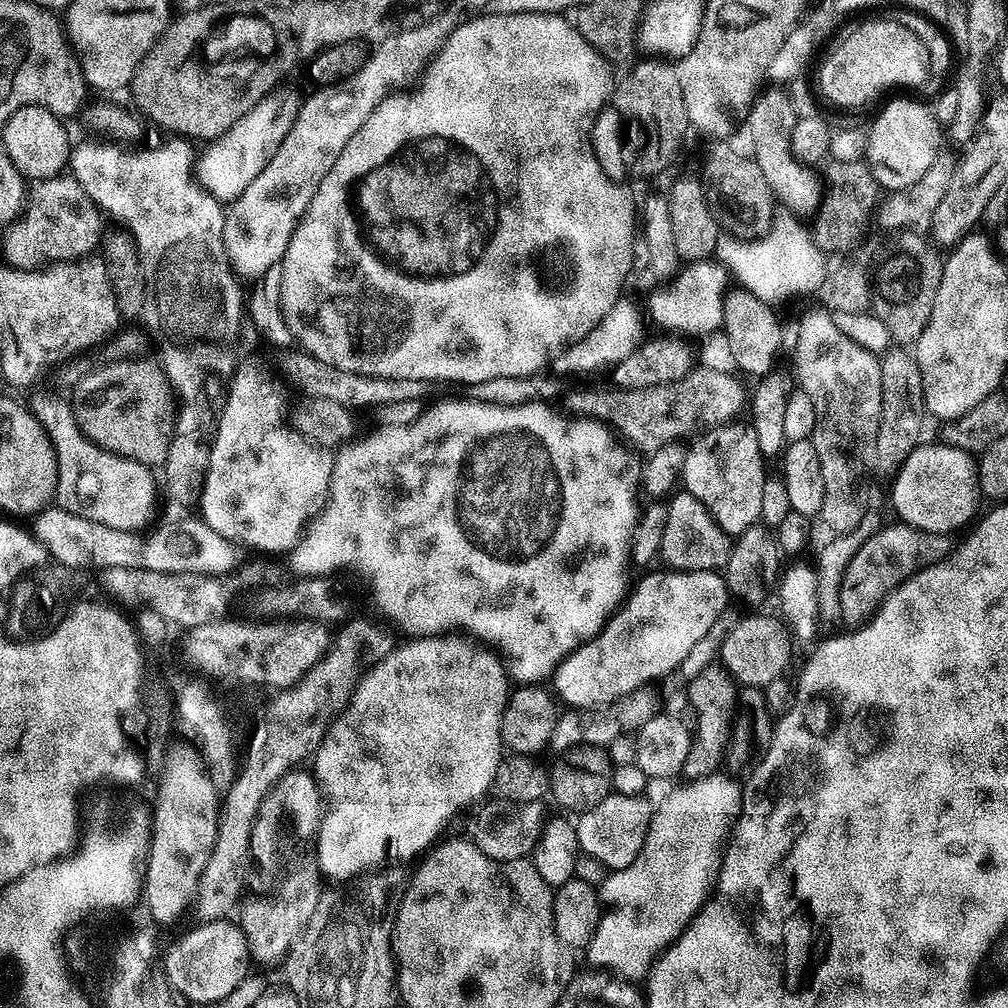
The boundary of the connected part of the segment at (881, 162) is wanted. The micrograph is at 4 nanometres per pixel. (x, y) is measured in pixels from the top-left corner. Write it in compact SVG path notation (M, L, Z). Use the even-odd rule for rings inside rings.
M892 100L876 116L868 133L868 155L866 163L879 187L895 190L914 186L918 178L932 166L941 155L942 122L935 111L920 100Z

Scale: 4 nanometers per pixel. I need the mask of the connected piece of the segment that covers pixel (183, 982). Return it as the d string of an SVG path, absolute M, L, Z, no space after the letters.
M217 918L200 924L163 951L162 967L171 988L182 992L189 1003L212 1006L245 981L250 965L248 943L239 925L229 919Z

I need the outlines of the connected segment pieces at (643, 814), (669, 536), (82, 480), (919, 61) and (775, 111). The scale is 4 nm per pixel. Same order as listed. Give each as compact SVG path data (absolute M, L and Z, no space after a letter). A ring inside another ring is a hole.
M608 795L605 800L598 802L598 806L587 808L579 813L575 821L580 851L598 858L609 870L625 868L638 858L648 833L654 811L653 801L646 800L643 795L621 796Z
M677 491L667 501L666 530L662 530L662 546L659 559L665 560L669 569L678 572L714 572L723 570L727 560L734 556L734 540L725 534L722 526L714 522L712 515L694 498L694 494Z
M36 396L30 403L30 411L38 418L54 446L58 462L55 503L70 514L90 518L90 522L102 522L104 526L114 526L114 530L140 530L151 518L152 507L156 504L153 469L90 439L80 428L80 419L71 399Z
M890 18L868 20L825 58L820 68L820 92L840 108L860 108L878 99L887 88L922 83L928 76L928 68L926 46L906 26Z
M765 87L757 95L752 109L748 112L746 127L752 135L751 155L762 166L762 174L766 174L766 180L770 182L772 193L777 201L792 215L808 218L815 213L821 200L822 180L809 165L801 164L792 157L790 146L790 134L794 134L794 126L798 119L798 111L792 105L792 100L783 92L783 87ZM768 88L768 89L767 89Z

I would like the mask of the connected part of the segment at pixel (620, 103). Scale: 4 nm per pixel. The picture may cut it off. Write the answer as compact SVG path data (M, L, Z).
M656 58L660 60L644 60L641 64L633 63L628 73L624 77L615 81L611 107L623 117L625 121L640 124L640 128L644 131L644 145L640 148L640 157L638 155L634 160L634 168L641 172L644 176L656 176L663 168L668 168L672 164L672 159L680 152L680 147L684 144L684 135L690 132L688 115L686 114L686 98L682 94L682 82L678 78L678 74L673 65L668 65L664 58Z

